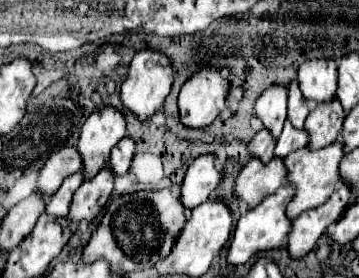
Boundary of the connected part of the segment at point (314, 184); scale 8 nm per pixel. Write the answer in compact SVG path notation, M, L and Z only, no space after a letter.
M335 141L333 145L327 145L323 149L301 147L301 149L293 151L293 153L289 153L289 157L285 157L287 179L297 189L293 201L287 205L287 213L289 213L291 219L295 219L299 213L303 213L307 209L319 207L321 203L325 203L331 197L331 193L341 183L341 173L339 173L341 157L343 157L343 143L341 141Z

